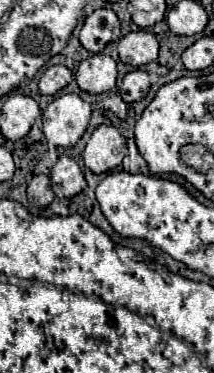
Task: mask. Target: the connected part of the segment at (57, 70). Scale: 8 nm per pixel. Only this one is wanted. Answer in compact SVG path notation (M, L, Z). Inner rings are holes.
M51 66L47 68L43 74L41 74L41 80L39 80L39 92L41 94L57 94L61 88L65 88L69 82L73 80L73 74L67 66Z

